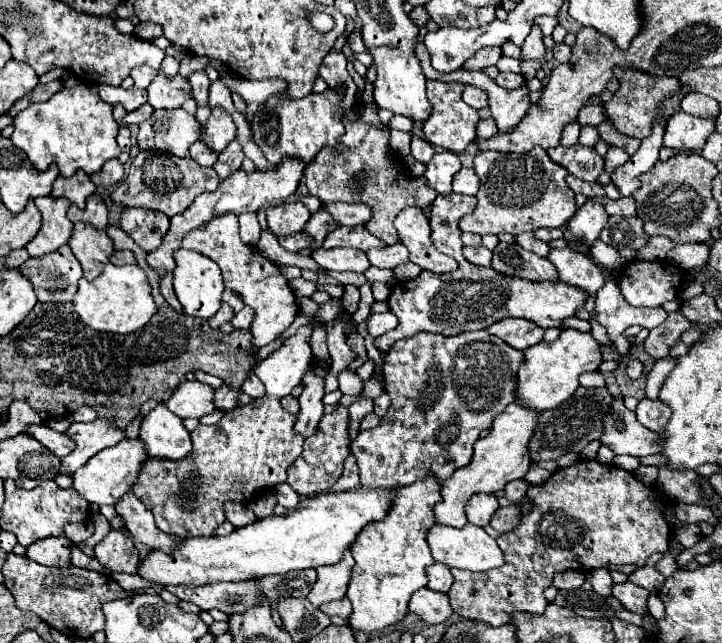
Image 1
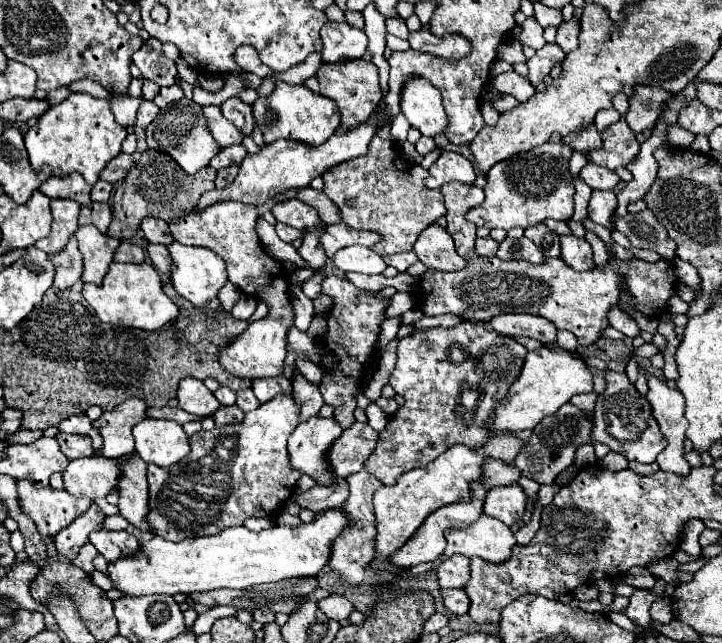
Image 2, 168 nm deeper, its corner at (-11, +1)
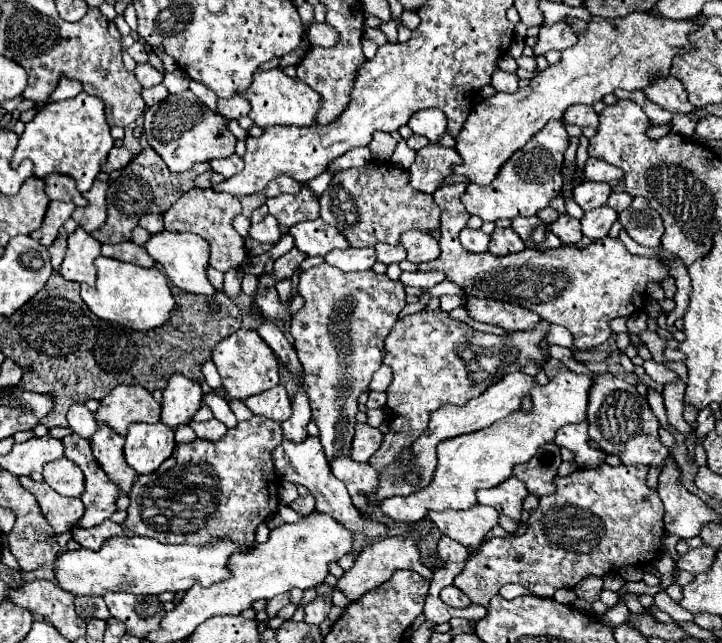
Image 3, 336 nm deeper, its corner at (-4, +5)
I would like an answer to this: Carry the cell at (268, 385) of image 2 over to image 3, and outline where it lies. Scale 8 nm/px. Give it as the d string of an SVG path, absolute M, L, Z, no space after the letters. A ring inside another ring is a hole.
M282 384L242 400L254 414L268 416L276 422L284 422L290 416L290 396Z

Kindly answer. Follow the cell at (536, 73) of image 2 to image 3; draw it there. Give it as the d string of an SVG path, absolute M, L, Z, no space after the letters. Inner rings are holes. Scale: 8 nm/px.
M558 22L550 28L540 28L538 44L534 46L534 56L544 56L550 50L562 52L564 48L570 48L572 44L576 44L576 40L578 40L576 34L564 22Z

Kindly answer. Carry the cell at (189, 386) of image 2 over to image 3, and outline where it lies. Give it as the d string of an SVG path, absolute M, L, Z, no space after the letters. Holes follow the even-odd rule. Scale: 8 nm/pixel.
M174 374L164 390L160 422L164 422L170 428L190 422L196 410L200 408L200 400L202 400L200 384L186 378L184 374Z

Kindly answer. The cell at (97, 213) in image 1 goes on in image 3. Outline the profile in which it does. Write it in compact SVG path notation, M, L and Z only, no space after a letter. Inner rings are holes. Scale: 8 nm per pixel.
M96 180L94 186L88 192L84 192L88 206L76 208L72 214L78 226L82 226L86 232L94 232L106 220L106 190L108 190L108 184Z

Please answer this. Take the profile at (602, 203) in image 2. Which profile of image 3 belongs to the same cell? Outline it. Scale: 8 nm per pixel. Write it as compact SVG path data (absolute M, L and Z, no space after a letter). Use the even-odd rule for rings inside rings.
M586 180L586 182L578 184L572 190L572 194L574 194L574 202L582 210L594 210L608 200L608 196L612 194L612 188L606 182L588 182Z

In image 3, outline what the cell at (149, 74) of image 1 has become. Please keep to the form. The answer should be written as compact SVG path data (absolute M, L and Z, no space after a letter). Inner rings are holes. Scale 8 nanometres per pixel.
M134 42L134 44L128 48L128 54L136 60L136 64L146 64L146 62L148 62L148 50L146 50L142 44L138 44L138 42Z

